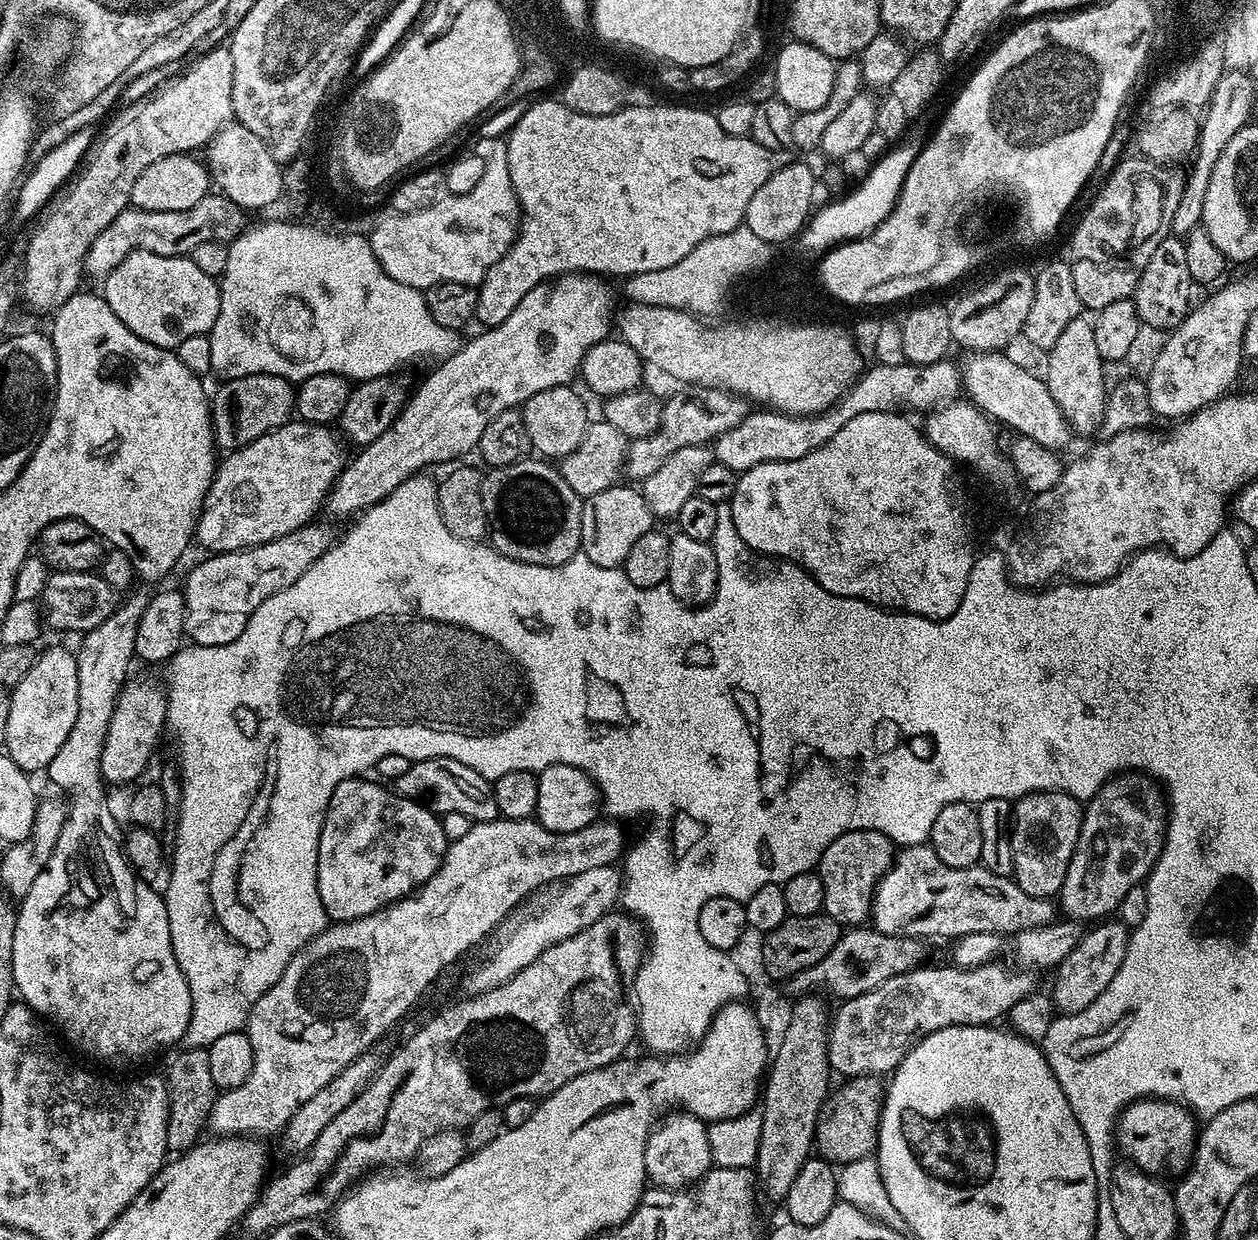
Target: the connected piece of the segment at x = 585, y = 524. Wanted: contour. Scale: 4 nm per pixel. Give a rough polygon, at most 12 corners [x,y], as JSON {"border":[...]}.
{"border":[[643,491],[584,500],[580,552],[620,568],[654,528]]}

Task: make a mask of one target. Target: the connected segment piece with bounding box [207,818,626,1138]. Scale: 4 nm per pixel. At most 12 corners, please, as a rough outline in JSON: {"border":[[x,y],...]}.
{"border":[[476,822],[254,1002],[220,1138],[268,1138],[623,823]]}

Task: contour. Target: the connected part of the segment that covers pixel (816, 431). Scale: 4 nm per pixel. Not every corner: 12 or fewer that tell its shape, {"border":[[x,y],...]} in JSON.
{"border":[[873,363],[817,416],[752,410],[714,442],[737,474],[806,458],[858,414],[953,403],[962,372]]}

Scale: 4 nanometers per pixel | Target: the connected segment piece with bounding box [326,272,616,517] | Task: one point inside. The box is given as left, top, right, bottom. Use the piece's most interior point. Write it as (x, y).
(541, 345)

